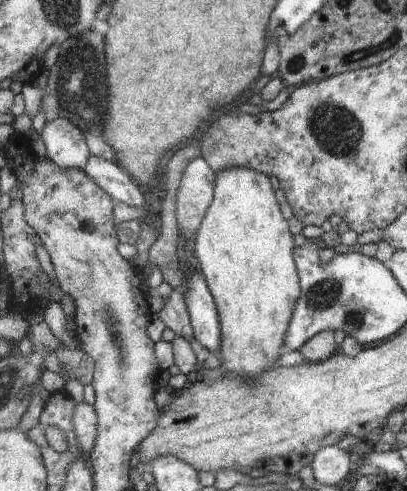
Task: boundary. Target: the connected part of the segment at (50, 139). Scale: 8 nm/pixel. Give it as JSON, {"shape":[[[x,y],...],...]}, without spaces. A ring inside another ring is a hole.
{"shape":[[[63,118],[46,121],[40,136],[54,164],[60,168],[83,170],[91,154],[83,132],[72,121]]]}

